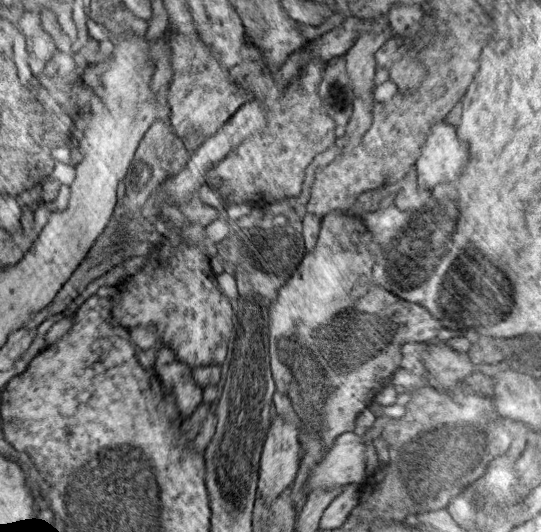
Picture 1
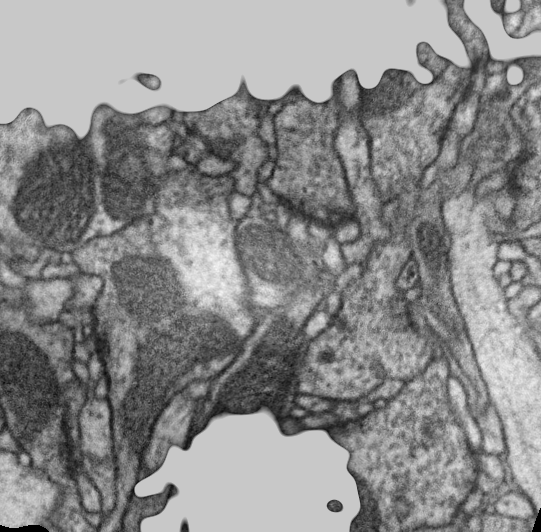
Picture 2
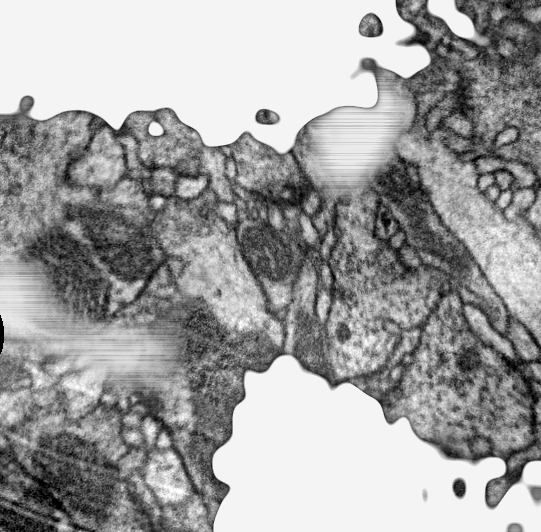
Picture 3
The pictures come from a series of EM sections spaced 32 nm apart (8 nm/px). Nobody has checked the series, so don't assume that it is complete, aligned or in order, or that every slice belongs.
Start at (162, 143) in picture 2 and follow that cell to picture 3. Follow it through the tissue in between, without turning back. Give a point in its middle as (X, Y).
(127, 195)

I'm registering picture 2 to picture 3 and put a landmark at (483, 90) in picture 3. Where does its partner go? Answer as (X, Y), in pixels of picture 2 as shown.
(536, 169)

